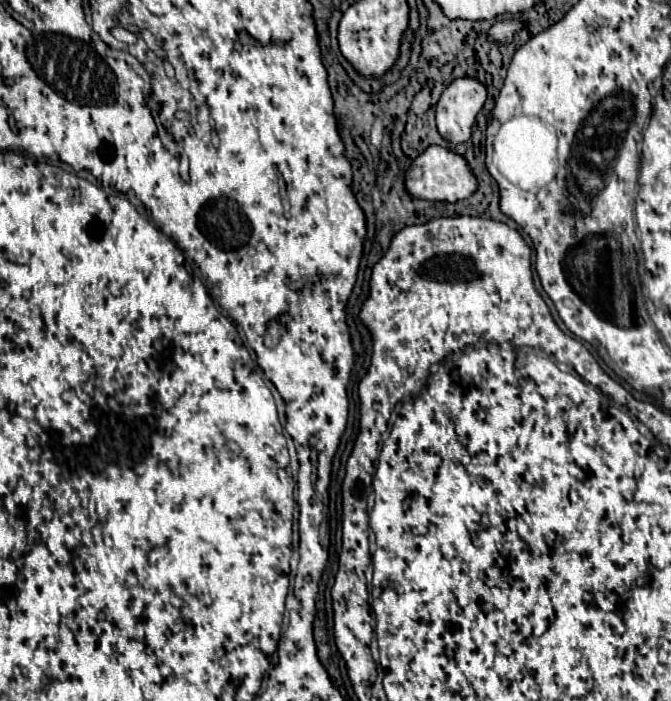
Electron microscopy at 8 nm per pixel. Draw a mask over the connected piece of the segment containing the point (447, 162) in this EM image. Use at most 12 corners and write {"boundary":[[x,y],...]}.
{"boundary":[[430,145],[406,171],[410,195],[460,201],[478,179],[452,149]]}

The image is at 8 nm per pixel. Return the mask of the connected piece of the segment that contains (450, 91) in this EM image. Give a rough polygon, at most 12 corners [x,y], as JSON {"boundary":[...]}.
{"boundary":[[476,77],[454,79],[436,105],[438,131],[462,143],[488,99]]}

